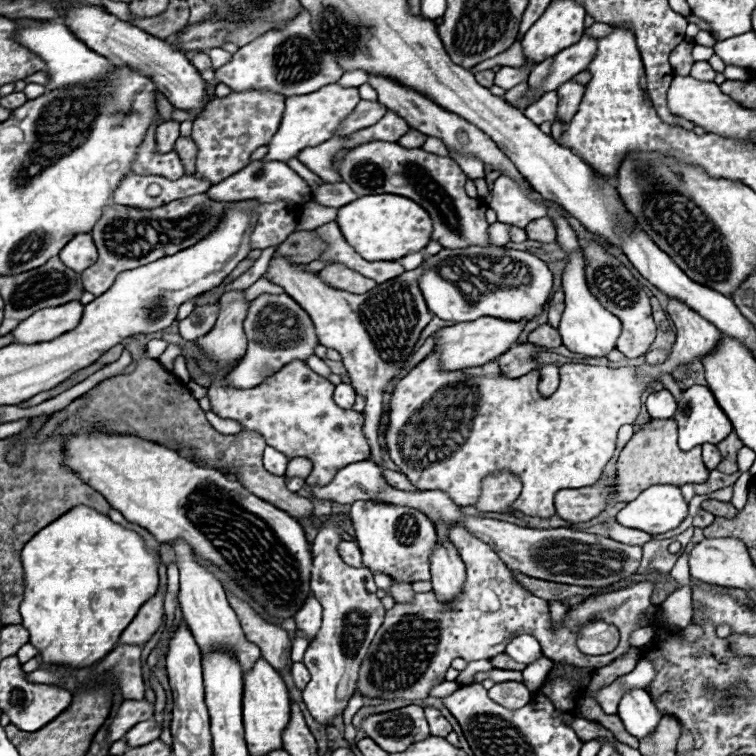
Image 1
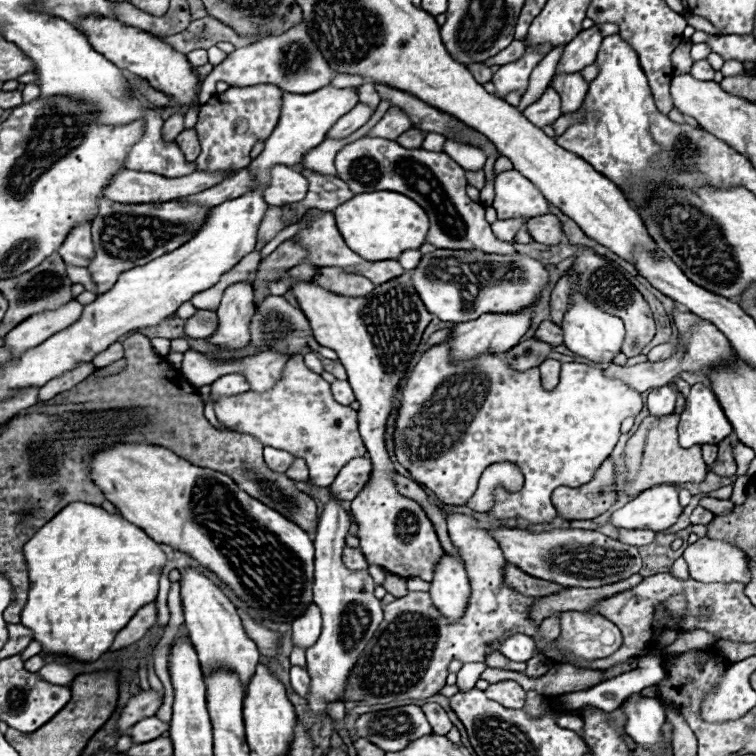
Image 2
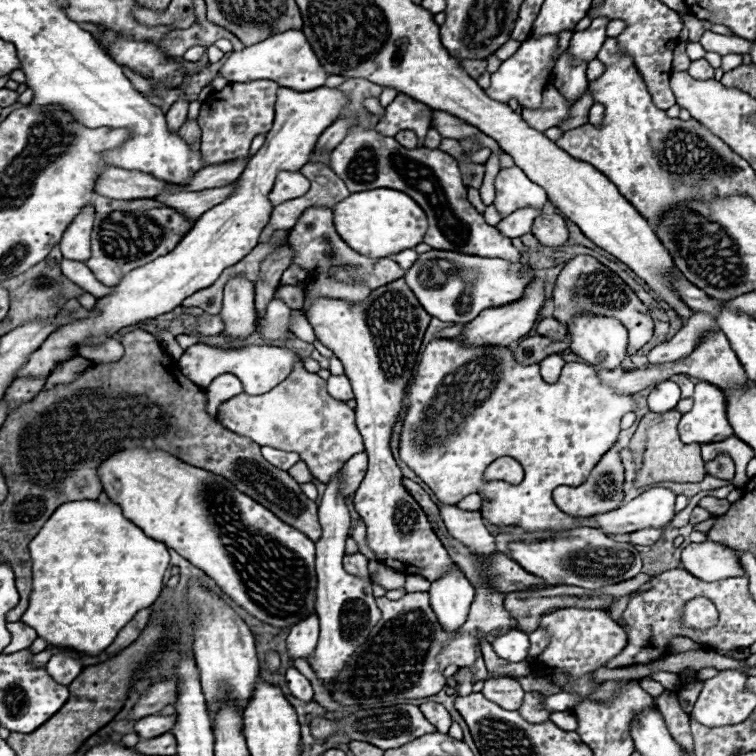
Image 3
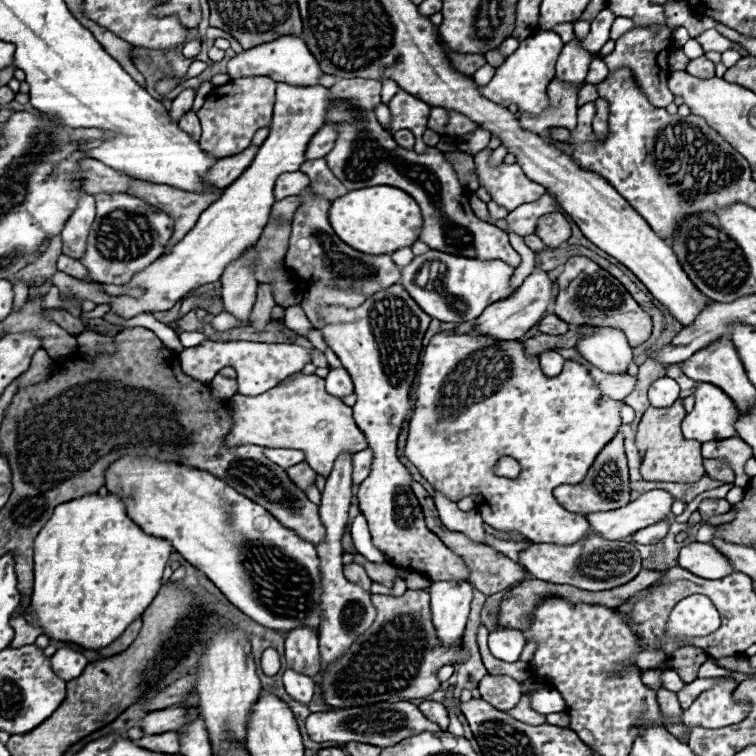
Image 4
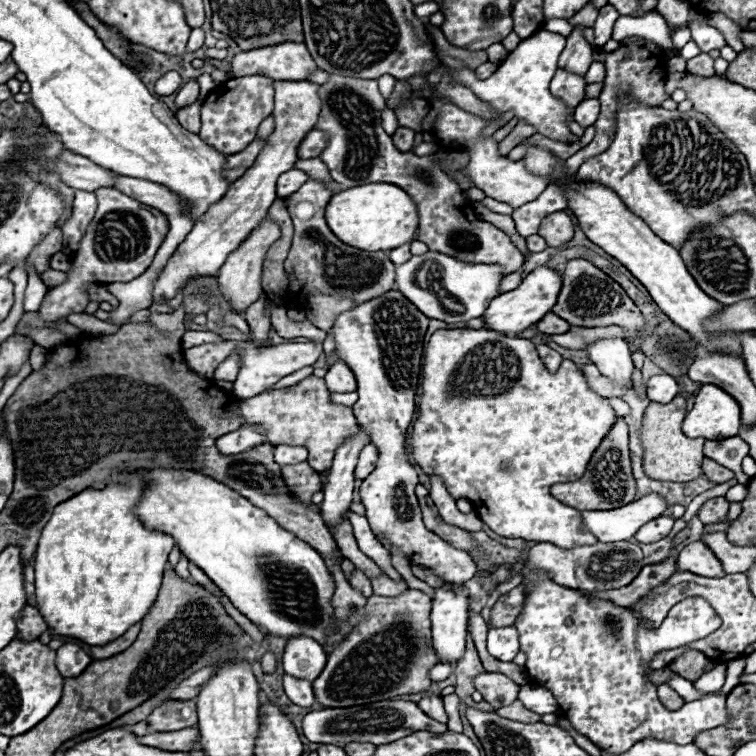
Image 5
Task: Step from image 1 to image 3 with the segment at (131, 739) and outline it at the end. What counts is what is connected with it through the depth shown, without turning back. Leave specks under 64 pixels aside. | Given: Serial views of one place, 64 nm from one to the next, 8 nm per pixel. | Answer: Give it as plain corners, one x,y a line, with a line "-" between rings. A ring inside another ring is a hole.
150,714
150,716
136,720
134,730
144,740
144,738
154,738
154,736
160,736
164,732
170,732
174,728
174,724
176,724
176,714
170,714
170,716

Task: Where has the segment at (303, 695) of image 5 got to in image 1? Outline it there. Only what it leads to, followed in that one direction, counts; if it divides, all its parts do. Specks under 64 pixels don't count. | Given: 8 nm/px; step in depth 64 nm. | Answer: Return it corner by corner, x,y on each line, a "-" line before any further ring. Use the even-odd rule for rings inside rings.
302,662
292,664
292,678
294,678
294,684
296,684
298,690
306,688
306,684
310,680
310,674
308,674
308,670
306,670
306,666

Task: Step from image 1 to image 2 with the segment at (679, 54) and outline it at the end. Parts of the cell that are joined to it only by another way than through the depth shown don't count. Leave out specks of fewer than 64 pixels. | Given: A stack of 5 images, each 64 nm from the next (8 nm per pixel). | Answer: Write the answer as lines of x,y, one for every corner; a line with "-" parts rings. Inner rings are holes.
684,40
674,52
672,52
672,66
674,66
674,74
688,74
688,68
692,68
694,60
690,58
690,40

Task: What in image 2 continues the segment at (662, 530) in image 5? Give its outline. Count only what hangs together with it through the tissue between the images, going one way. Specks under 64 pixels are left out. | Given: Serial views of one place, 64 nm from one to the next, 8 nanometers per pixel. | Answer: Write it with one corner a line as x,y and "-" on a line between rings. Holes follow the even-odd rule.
620,530
620,542
630,544
630,546
646,546
650,542
654,542
656,532
652,530

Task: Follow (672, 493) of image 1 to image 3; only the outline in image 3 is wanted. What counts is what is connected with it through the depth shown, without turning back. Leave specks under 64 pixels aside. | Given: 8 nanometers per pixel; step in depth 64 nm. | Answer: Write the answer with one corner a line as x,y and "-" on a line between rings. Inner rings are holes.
650,488
626,506
596,514
598,528
610,534
630,534
642,528
662,528
674,516
676,494
668,488

